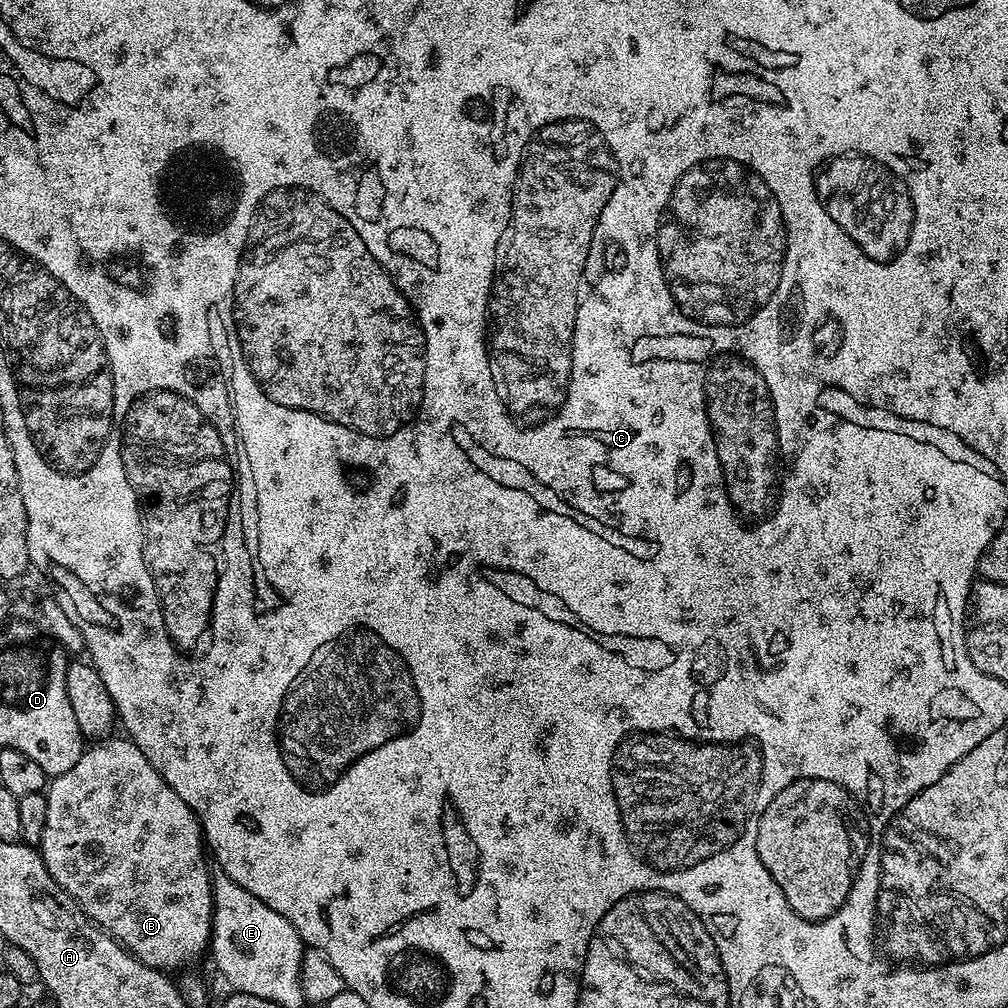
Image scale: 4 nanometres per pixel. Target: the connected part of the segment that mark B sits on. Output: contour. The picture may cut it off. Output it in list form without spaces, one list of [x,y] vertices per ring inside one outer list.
[[[108,738],[103,742],[93,743],[91,747],[81,754],[78,762],[74,762],[74,766],[70,766],[70,770],[66,770],[66,774],[55,777],[49,783],[46,789],[48,798],[46,830],[40,839],[38,851],[43,856],[54,882],[58,882],[58,886],[62,886],[62,890],[66,890],[66,894],[70,894],[70,898],[76,900],[77,906],[103,932],[110,933],[125,950],[131,952],[133,956],[138,957],[140,961],[151,968],[161,970],[184,968],[187,964],[194,963],[203,952],[205,955],[209,951],[212,942],[213,873],[208,872],[210,860],[206,855],[204,833],[201,832],[200,822],[190,810],[190,806],[186,806],[186,802],[182,802],[182,798],[178,798],[178,794],[174,794],[174,790],[162,778],[162,774],[158,770],[154,770],[154,766],[146,758],[146,754],[142,754],[142,750],[138,750],[138,746],[127,738],[116,739]]]

